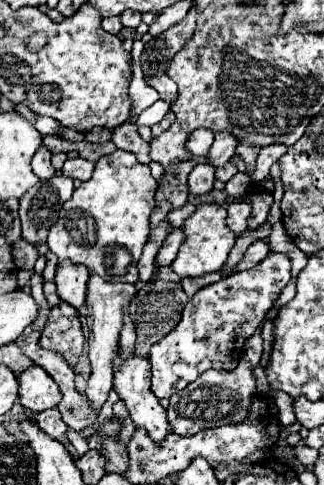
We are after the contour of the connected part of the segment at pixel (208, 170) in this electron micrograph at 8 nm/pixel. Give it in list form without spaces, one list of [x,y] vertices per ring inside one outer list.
[[[195,165],[195,169],[189,173],[189,193],[203,195],[213,189],[215,181],[215,167],[213,165]]]

